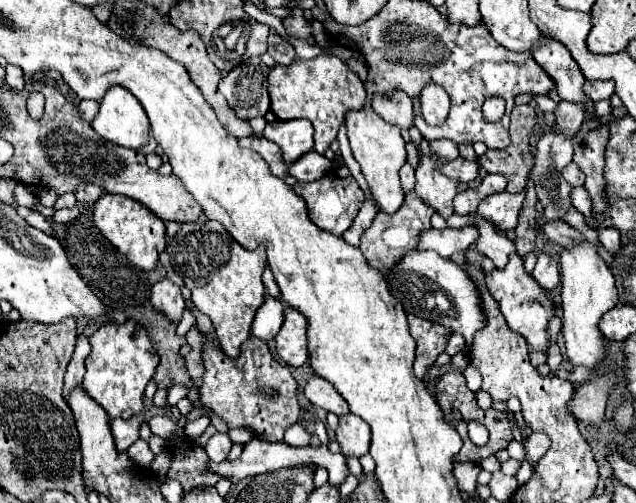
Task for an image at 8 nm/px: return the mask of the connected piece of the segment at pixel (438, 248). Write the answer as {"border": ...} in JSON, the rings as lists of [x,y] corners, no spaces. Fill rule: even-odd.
{"border":[[[465,226],[459,230],[431,228],[421,234],[417,250],[435,250],[441,258],[451,258],[455,252],[463,252],[471,244],[475,244],[475,238],[479,238],[479,232],[475,230],[475,226]]]}

